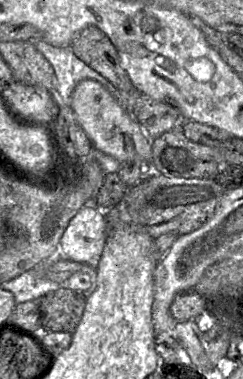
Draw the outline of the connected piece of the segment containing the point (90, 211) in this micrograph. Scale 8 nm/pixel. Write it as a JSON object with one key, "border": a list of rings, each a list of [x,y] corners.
{"border":[[[95,204],[82,207],[69,221],[59,241],[59,251],[68,260],[82,262],[97,267],[107,237],[104,211]]]}

